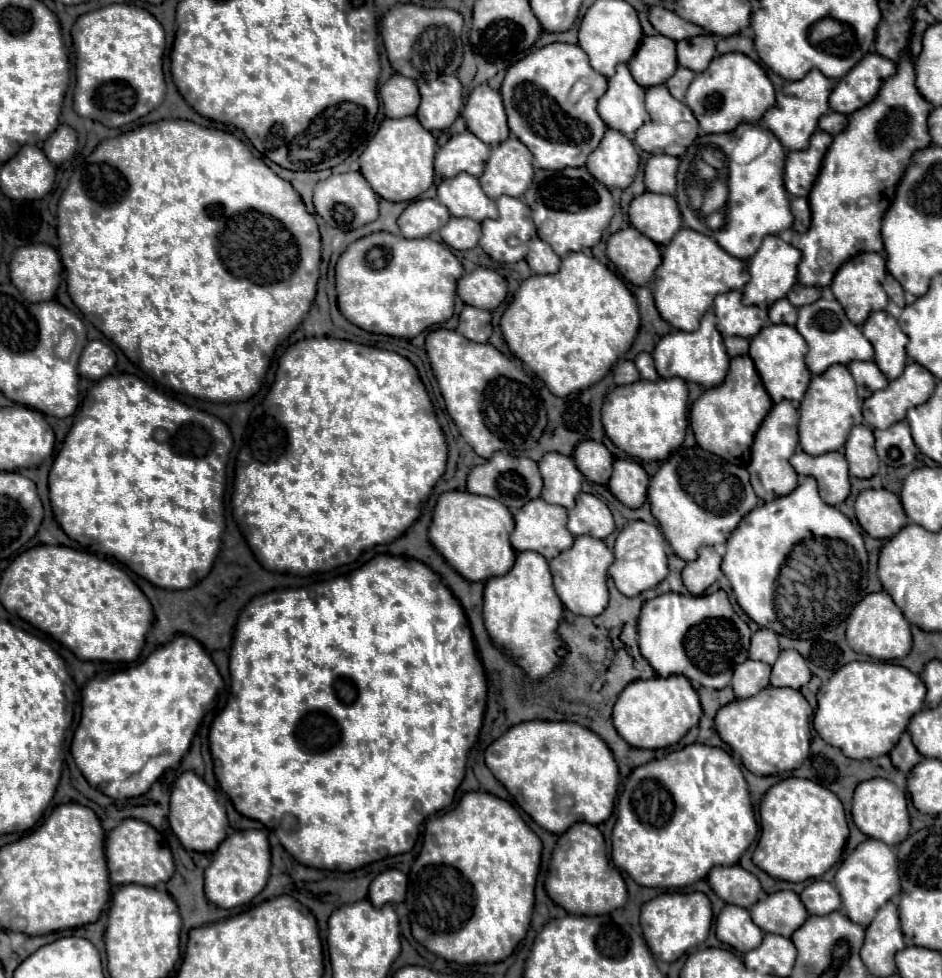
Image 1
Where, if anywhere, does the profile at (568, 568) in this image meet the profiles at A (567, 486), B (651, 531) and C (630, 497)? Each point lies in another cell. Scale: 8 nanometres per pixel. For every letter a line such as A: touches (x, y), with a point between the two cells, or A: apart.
A: apart
B: touches (612, 563)
C: apart

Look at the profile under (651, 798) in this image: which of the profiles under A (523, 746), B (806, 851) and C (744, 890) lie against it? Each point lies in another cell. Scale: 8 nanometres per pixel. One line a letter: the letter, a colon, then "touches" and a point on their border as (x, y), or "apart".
A: touches (616, 797)
B: touches (758, 820)
C: touches (720, 865)

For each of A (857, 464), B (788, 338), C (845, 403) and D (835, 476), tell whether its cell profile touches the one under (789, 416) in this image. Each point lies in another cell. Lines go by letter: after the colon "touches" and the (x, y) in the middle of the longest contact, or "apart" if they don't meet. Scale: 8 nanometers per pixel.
A: apart
B: touches (786, 400)
C: touches (797, 426)
D: touches (792, 465)

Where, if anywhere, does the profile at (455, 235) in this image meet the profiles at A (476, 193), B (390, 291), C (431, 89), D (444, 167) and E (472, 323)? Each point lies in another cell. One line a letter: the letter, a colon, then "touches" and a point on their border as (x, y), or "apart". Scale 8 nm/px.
A: touches (467, 217)
B: touches (444, 243)
C: apart
D: apart
E: apart

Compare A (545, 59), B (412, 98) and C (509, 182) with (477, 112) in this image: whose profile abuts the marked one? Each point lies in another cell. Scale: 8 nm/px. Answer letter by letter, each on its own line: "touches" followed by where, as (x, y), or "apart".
A: touches (504, 111)
B: apart
C: touches (501, 142)

